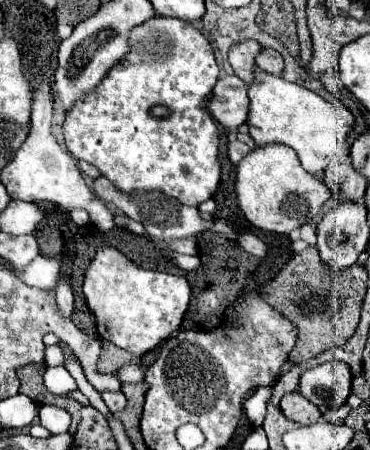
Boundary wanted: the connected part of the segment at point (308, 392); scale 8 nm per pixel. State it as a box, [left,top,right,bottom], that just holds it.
[299,363,351,407]

